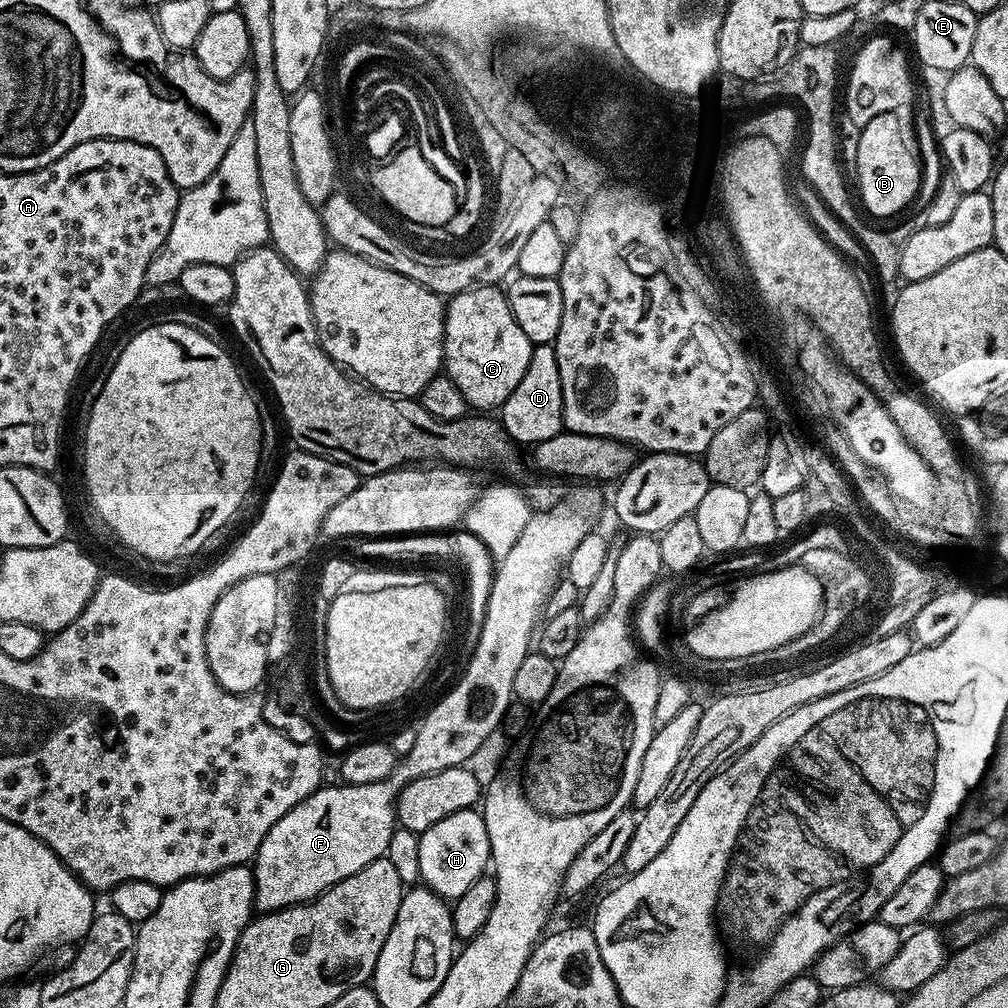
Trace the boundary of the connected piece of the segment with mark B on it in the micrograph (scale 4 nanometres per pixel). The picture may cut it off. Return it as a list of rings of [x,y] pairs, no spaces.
[[[898,106],[894,110],[890,110],[886,114],[878,114],[878,118],[874,118],[870,121],[870,123],[863,125],[859,129],[860,137],[856,140],[856,180],[860,183],[860,196],[858,192],[858,200],[862,205],[864,203],[863,211],[867,213],[869,212],[872,216],[892,216],[895,212],[900,212],[903,210],[907,204],[911,205],[917,196],[917,192],[920,191],[921,188],[921,175],[922,175],[922,167],[921,167],[921,157],[920,157],[920,148],[919,142],[916,138],[916,128],[915,122],[913,120],[913,109],[907,108],[906,106]]]

